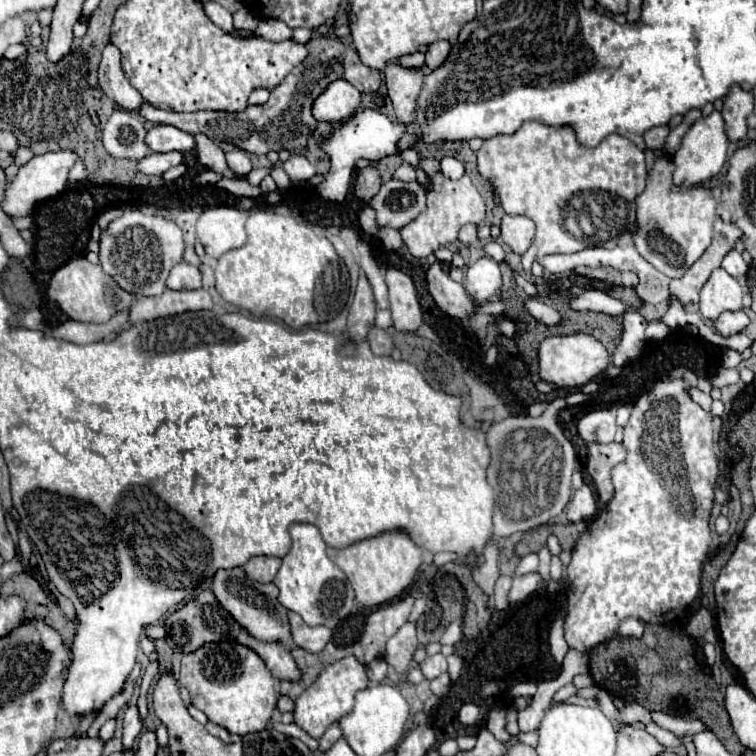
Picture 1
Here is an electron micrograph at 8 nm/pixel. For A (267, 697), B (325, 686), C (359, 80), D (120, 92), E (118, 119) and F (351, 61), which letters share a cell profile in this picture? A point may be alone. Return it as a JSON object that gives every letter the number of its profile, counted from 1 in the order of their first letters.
{"A":1,"B":2,"C":3,"D":4,"E":5,"F":3}

